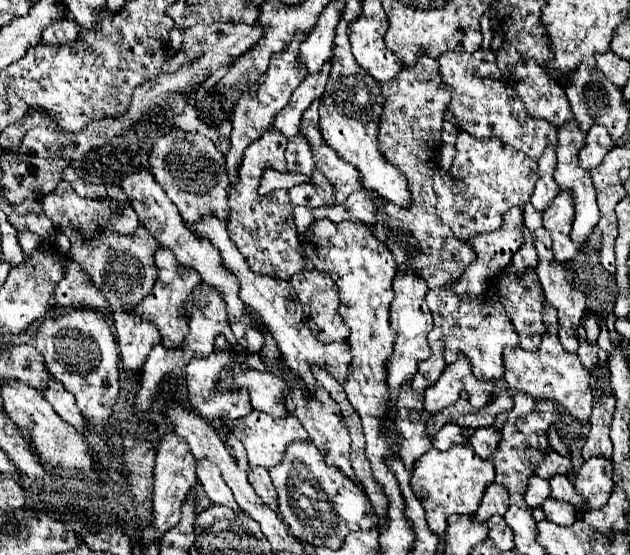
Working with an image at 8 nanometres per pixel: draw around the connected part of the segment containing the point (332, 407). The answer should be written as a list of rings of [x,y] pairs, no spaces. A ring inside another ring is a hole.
[[[317,383],[317,395],[313,395],[311,399],[305,399],[305,397],[303,397],[303,391],[301,391],[301,385],[295,385],[295,391],[291,391],[291,393],[287,395],[287,411],[301,421],[301,425],[303,425],[303,427],[307,429],[307,433],[311,435],[313,445],[317,445],[317,449],[325,453],[327,465],[339,469],[345,477],[349,477],[351,481],[357,483],[355,473],[353,473],[353,467],[351,467],[351,461],[349,461],[351,437],[349,437],[347,425],[345,425],[345,421],[343,421],[343,417],[341,417],[341,413],[339,413],[339,405],[331,399],[331,395]]]

